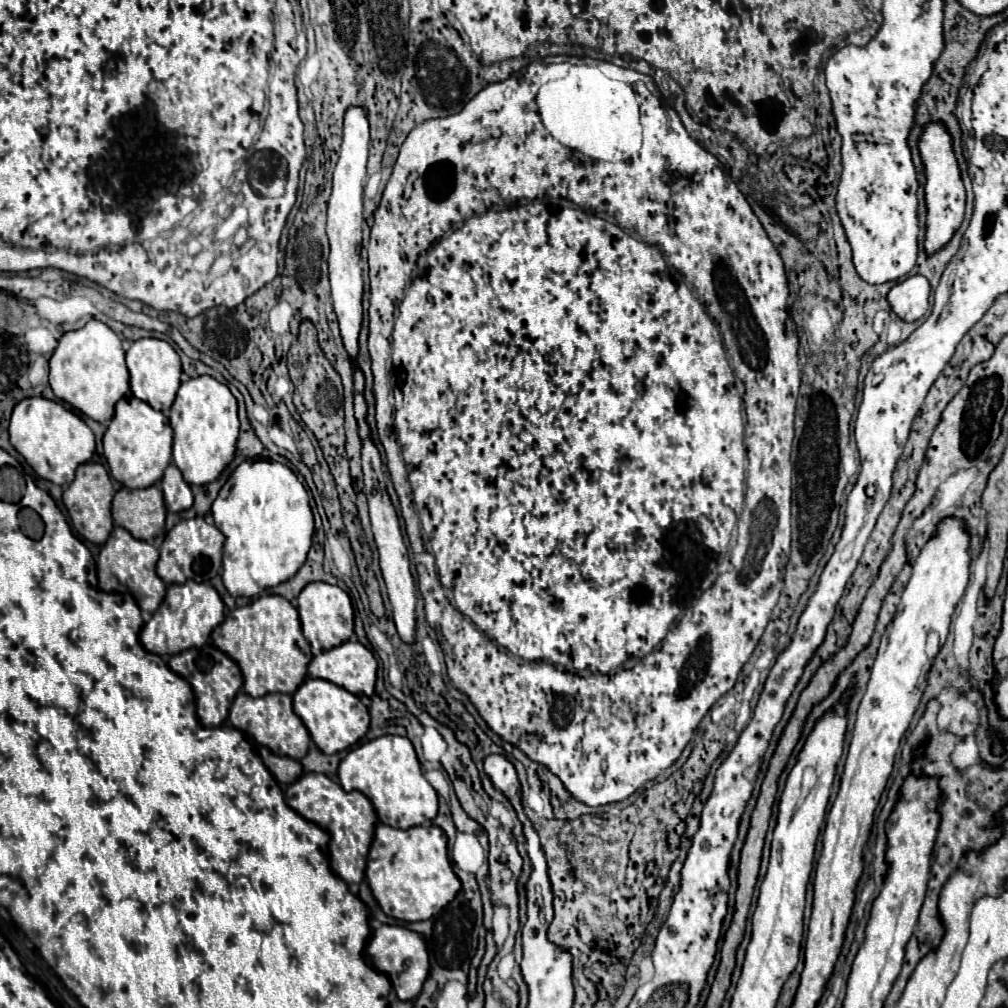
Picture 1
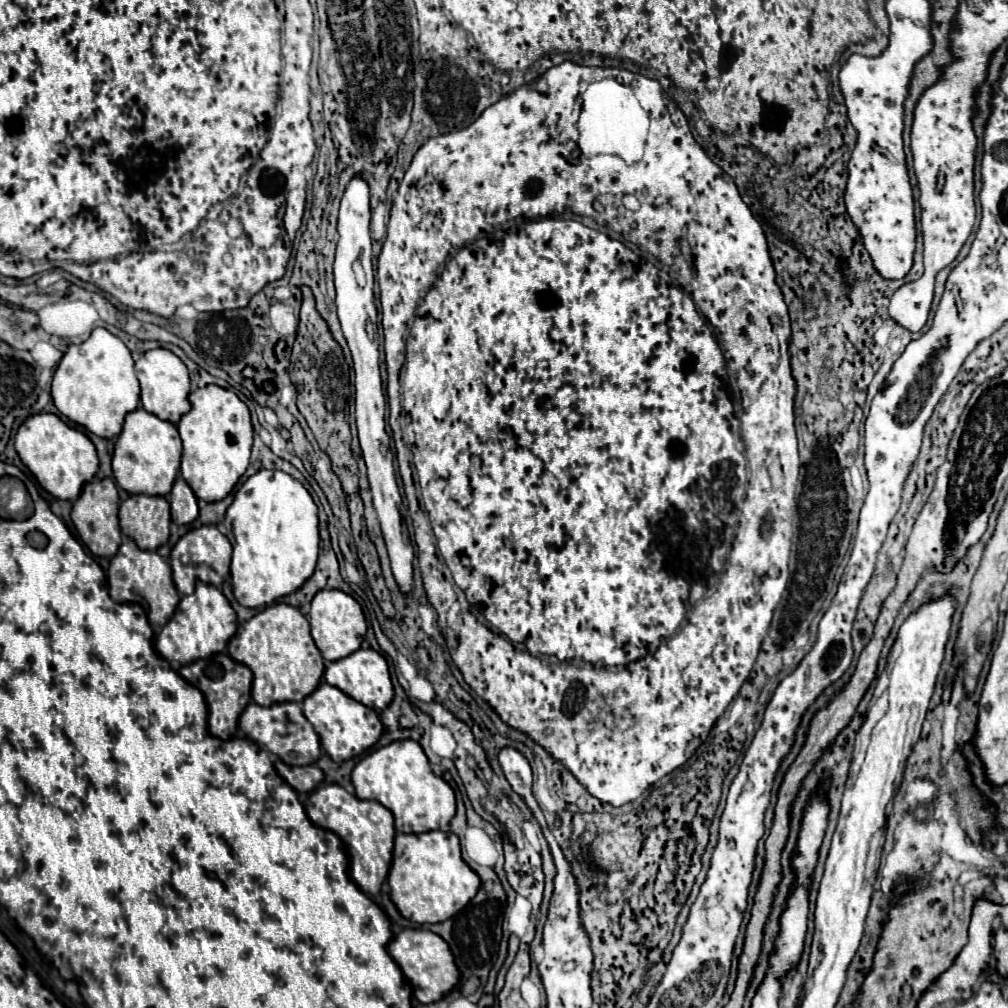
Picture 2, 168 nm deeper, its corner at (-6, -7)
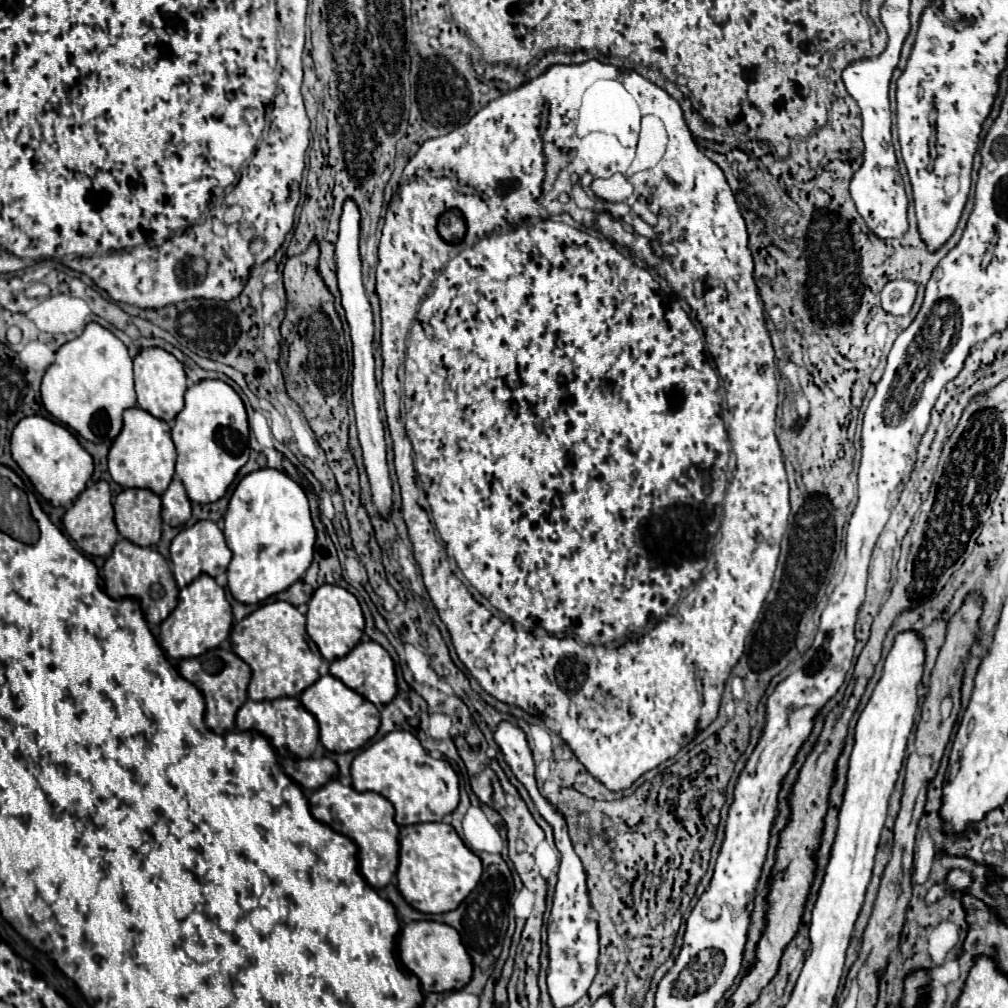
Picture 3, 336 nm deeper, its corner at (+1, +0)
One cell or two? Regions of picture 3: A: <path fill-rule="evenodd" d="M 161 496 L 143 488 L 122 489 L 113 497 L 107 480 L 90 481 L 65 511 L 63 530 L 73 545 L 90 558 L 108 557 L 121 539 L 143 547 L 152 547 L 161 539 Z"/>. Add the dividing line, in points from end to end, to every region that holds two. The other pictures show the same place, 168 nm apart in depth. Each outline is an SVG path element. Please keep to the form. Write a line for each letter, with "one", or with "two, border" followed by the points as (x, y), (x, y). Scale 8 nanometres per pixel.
A: two, border (114, 497), (112, 499), (113, 520), (121, 538)

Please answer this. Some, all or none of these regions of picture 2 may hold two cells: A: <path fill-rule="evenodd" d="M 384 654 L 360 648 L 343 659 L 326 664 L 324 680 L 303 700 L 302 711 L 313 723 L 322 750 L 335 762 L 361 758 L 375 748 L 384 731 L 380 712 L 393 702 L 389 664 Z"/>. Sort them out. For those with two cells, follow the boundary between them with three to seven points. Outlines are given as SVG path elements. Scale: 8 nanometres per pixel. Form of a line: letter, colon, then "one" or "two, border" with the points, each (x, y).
A: two, border (324, 680), (340, 688), (378, 713)

